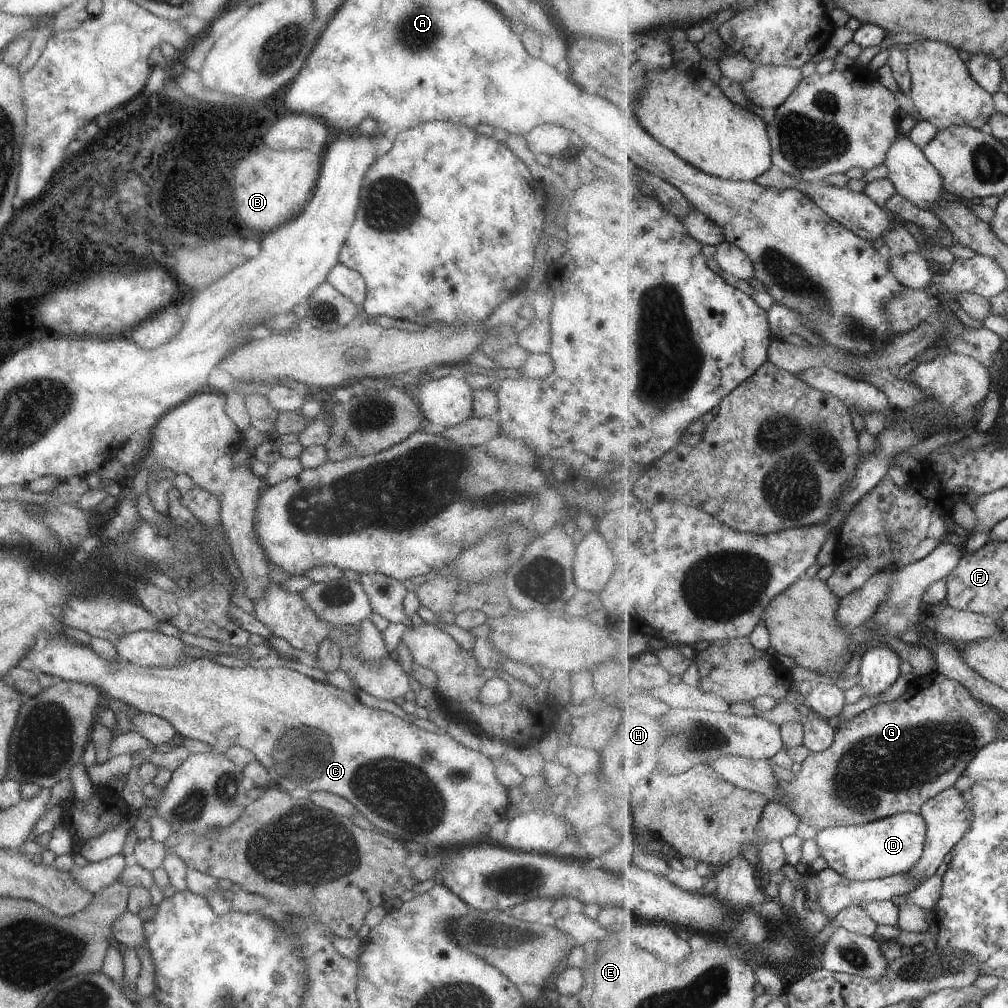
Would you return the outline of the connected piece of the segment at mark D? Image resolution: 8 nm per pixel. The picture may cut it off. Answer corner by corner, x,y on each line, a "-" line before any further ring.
899,813
860,827
827,827
819,831
815,840
829,867
853,881
872,881
912,872
922,860
927,833
928,826
922,814

